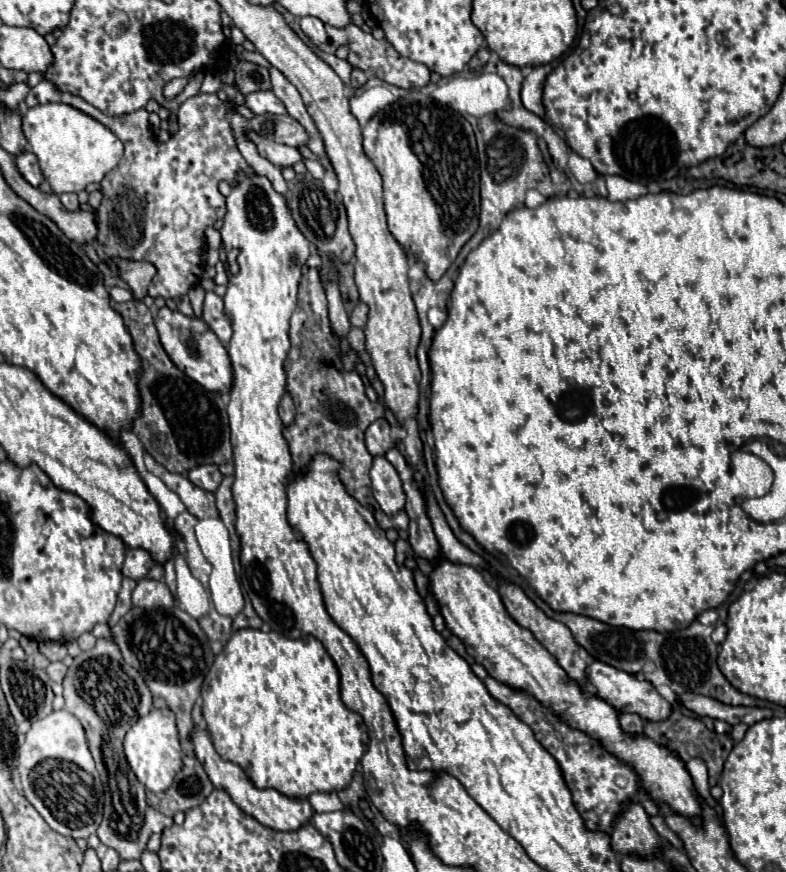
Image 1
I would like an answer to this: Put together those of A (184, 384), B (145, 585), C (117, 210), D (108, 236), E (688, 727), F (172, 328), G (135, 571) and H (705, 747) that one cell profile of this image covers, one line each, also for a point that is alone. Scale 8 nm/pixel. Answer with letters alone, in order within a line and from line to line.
A
B
C D
E H
F
G

